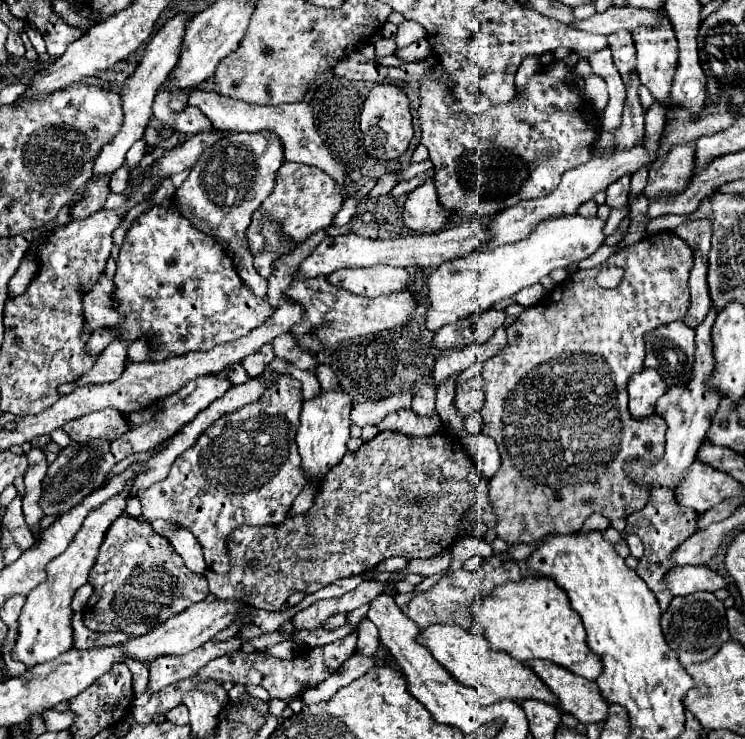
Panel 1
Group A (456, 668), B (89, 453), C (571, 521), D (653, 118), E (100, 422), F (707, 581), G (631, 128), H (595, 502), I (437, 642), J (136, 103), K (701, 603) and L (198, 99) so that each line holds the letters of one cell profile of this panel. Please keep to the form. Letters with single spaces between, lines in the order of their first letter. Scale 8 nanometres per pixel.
A I
B
C H
D
E
F
G
J
K
L

